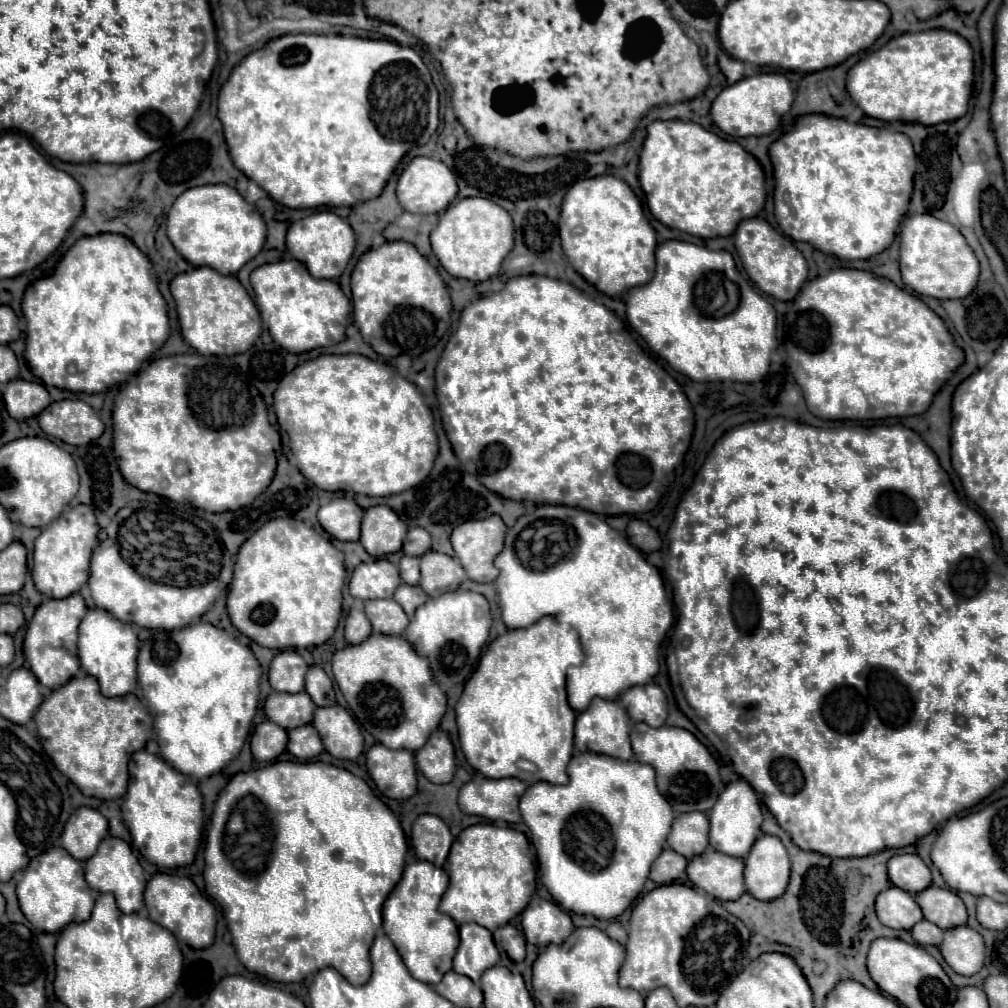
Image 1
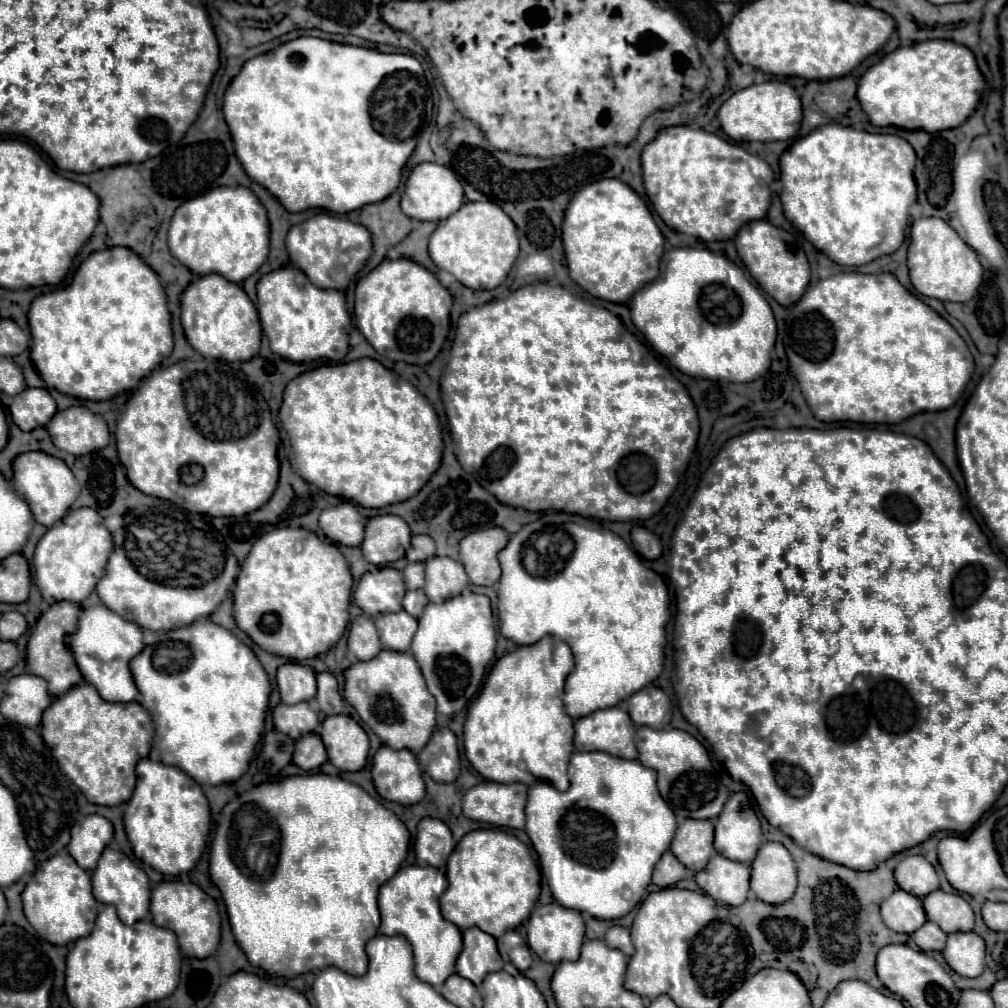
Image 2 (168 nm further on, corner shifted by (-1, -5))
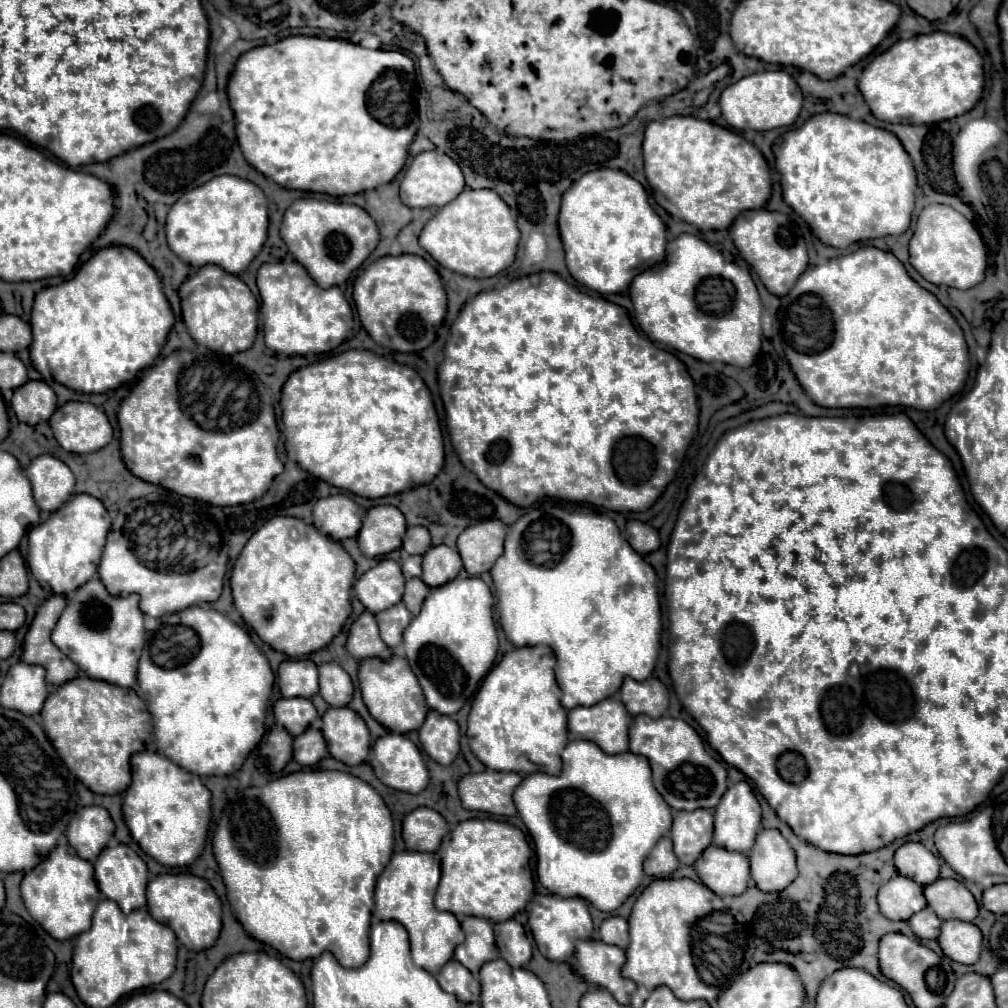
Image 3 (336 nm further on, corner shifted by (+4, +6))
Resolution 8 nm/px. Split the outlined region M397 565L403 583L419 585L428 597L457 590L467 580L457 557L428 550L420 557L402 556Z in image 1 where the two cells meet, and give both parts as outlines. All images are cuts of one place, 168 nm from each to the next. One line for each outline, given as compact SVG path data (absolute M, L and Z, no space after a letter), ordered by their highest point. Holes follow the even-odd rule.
M428 550L420 556L419 586L428 597L440 596L457 590L467 580L466 572L457 557Z
M402 556L397 565L400 571L400 578L403 583L419 585L421 580L420 557Z

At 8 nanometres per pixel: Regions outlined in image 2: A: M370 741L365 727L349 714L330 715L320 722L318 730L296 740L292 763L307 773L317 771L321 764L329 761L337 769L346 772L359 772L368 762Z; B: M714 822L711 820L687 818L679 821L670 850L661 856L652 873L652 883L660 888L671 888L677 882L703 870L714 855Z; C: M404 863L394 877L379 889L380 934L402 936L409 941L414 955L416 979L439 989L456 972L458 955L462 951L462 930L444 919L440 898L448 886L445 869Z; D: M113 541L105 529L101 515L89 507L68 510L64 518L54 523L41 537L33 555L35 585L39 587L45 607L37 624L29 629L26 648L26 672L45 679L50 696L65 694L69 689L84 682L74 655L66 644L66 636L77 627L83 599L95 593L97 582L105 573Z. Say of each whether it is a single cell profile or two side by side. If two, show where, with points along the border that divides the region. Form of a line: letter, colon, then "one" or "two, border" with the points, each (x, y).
A: two, border (317, 731), (323, 746), (328, 760)
B: two, border (670, 849), (680, 862), (689, 874)
C: one
D: two, border (82, 605), (71, 601), (59, 601), (47, 606)

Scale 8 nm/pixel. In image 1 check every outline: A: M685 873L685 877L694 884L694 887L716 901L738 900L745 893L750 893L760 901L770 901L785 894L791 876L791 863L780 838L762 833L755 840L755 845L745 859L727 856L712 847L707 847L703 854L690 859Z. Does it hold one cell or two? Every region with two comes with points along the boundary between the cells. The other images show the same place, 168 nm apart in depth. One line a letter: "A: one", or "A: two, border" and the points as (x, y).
A: two, border (744, 859), (743, 878), (747, 892)

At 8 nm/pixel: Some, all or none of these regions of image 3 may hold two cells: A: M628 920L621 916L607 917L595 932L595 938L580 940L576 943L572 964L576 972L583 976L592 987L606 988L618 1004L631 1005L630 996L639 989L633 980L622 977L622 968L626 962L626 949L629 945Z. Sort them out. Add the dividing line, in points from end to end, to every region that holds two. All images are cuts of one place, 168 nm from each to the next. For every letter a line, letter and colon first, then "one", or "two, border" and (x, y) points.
A: two, border (595, 937), (606, 943), (617, 945), (624, 950)

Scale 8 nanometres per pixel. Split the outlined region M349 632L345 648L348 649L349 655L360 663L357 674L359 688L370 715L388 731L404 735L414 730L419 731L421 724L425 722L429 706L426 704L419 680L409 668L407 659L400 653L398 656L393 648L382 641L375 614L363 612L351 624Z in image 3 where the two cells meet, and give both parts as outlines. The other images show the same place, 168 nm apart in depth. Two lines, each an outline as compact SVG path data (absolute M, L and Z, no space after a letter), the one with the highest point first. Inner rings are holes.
M363 612L351 624L349 632L345 648L358 663L371 658L380 658L384 661L392 659L395 650L382 641L375 614Z
M394 653L392 659L384 661L380 658L363 660L357 674L359 688L366 709L370 715L380 722L388 731L407 735L414 730L419 731L421 724L425 722L425 716L429 712L429 706L419 680L409 668L404 655Z

